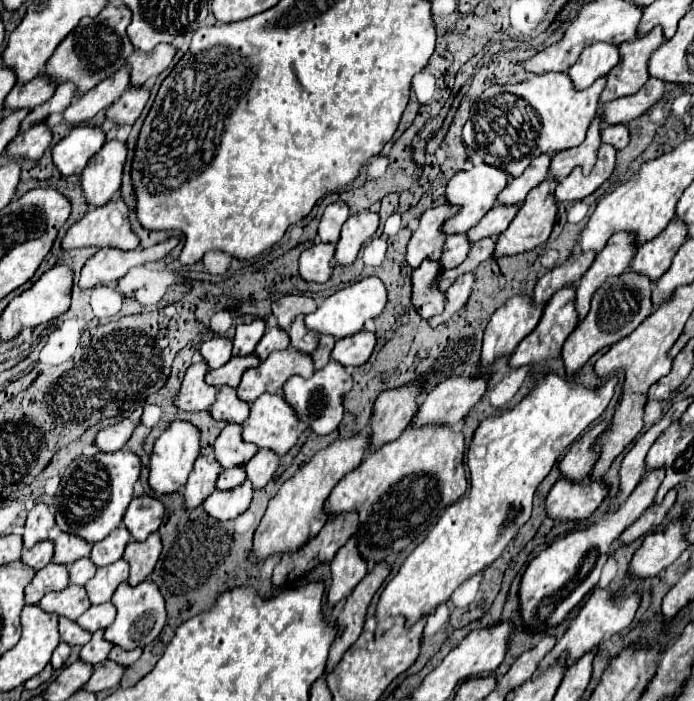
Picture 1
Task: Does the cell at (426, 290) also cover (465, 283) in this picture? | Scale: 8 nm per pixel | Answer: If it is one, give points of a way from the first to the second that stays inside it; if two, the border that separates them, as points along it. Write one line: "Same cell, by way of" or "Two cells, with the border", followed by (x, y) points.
Two cells, with the border (428, 321), (429, 319), (432, 319), (435, 315), (440, 315), (444, 311), (444, 308), (446, 307), (446, 293)

